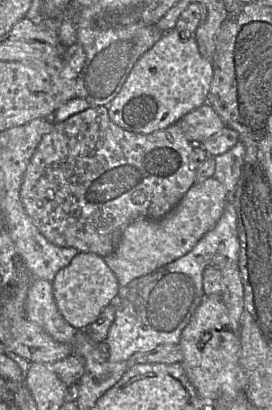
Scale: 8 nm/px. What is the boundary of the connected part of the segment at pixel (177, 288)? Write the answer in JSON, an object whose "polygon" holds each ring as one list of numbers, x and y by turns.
{"polygon":[[229,200,213,229,188,253,119,288,114,300,115,320,106,340,110,349,109,361,124,362,137,352,146,352,161,344,179,344,183,330,205,296,205,268,216,266,222,269,226,264,239,263,239,257,237,212]]}

